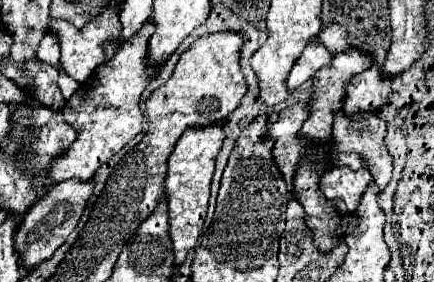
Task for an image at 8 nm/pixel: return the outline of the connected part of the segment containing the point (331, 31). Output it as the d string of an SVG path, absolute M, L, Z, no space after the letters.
M333 22L329 26L325 26L321 30L321 34L317 34L317 40L321 46L325 46L331 54L339 54L339 52L345 52L349 50L349 34L347 34L347 28L339 22Z

